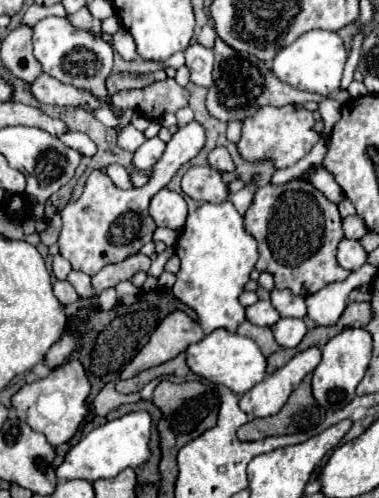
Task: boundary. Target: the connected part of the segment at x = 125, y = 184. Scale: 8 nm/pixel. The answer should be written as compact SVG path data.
M113 164L113 166L109 166L109 168L107 168L107 174L109 174L109 178L113 180L113 184L115 184L115 186L119 186L119 188L125 188L125 190L133 188L133 182L131 182L131 178L129 178L127 170L125 170L125 168L121 168L119 164Z

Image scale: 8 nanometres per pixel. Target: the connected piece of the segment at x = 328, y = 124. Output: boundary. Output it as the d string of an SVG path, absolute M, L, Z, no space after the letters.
M333 98L323 100L323 102L319 104L319 112L321 112L321 118L323 118L324 122L323 140L329 140L333 126L335 126L337 120L341 118L341 104L335 102Z

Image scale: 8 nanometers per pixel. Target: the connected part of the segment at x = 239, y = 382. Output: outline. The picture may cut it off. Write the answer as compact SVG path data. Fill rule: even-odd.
M215 330L209 336L205 336L203 340L191 344L187 348L187 364L189 368L215 384L223 384L227 388L231 388L235 394L245 394L247 390L251 390L255 384L259 384L265 378L265 356L261 354L261 350L257 348L257 344L245 336L233 334L229 330Z

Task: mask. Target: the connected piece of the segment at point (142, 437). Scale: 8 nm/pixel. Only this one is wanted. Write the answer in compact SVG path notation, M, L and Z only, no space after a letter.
M131 412L117 420L105 422L103 426L93 428L83 440L79 440L65 456L63 464L55 470L59 480L83 478L95 482L99 478L113 478L125 468L137 468L149 458L149 434L151 434L151 416L149 412Z

